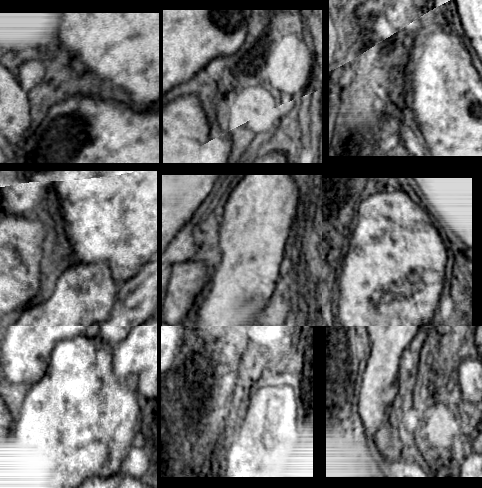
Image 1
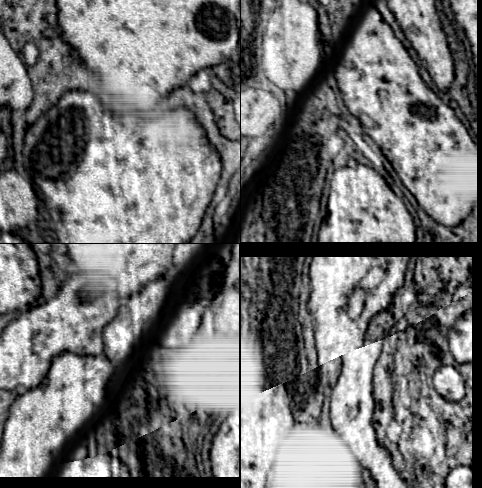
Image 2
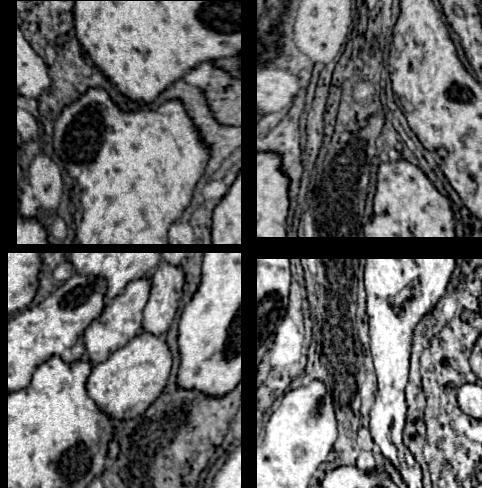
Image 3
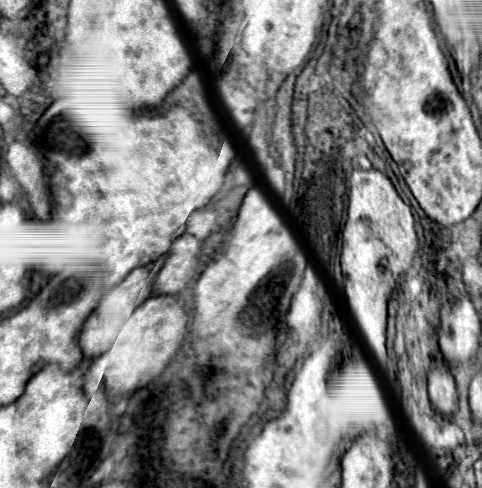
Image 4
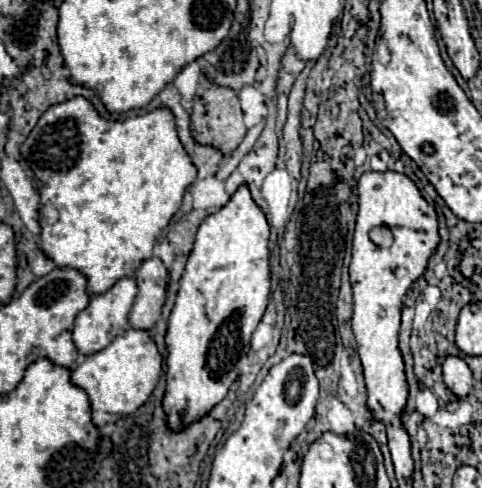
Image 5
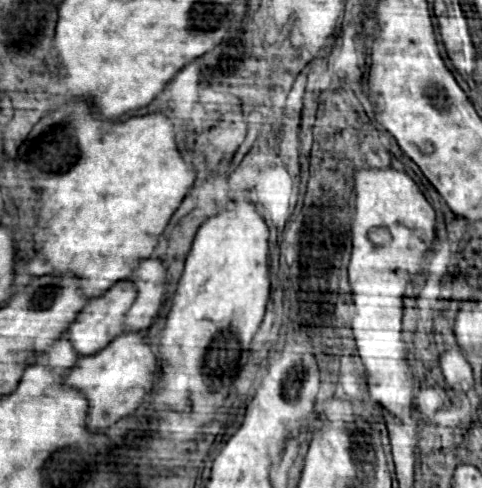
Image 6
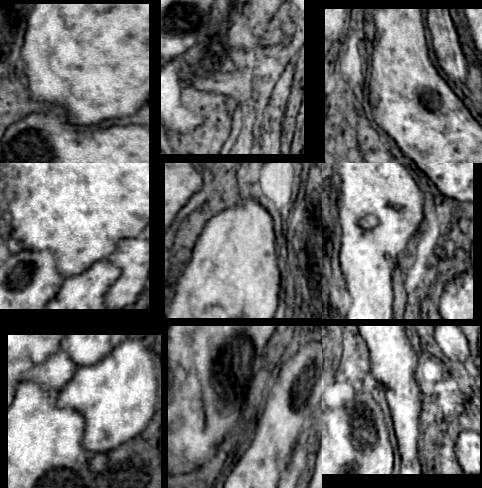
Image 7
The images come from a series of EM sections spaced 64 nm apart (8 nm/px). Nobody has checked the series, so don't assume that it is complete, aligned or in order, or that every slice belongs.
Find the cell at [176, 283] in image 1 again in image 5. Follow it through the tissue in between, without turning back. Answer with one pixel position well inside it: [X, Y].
[148, 307]

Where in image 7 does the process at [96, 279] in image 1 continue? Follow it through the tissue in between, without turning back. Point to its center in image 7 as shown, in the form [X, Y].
[27, 280]

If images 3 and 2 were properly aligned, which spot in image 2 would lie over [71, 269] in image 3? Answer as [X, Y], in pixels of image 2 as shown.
[70, 269]

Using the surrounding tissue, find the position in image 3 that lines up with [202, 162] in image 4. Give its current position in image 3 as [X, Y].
[182, 154]

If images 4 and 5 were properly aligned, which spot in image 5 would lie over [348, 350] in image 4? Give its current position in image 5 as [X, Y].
[309, 370]

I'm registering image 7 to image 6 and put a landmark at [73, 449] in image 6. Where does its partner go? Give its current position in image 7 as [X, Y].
[70, 468]

